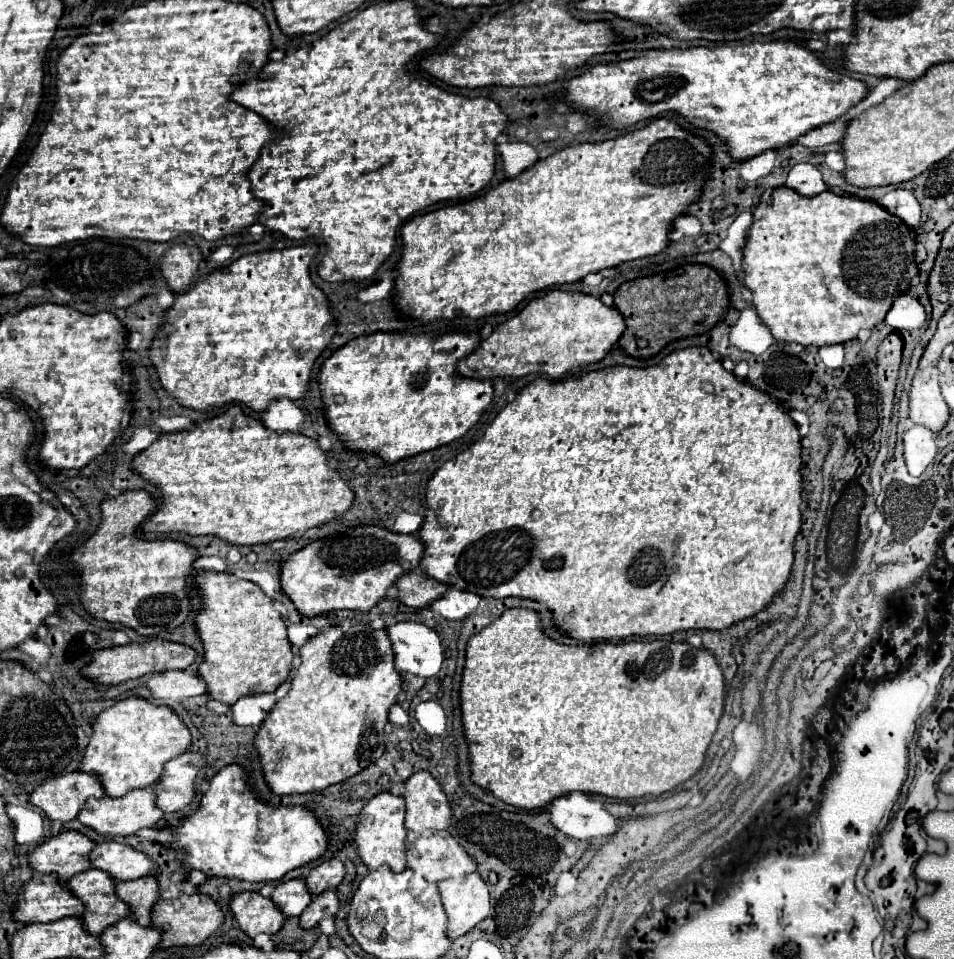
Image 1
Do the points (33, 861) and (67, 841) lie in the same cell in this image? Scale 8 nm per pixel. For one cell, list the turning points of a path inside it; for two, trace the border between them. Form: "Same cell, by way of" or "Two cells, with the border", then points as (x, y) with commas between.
Same cell, by way of (58, 843)

